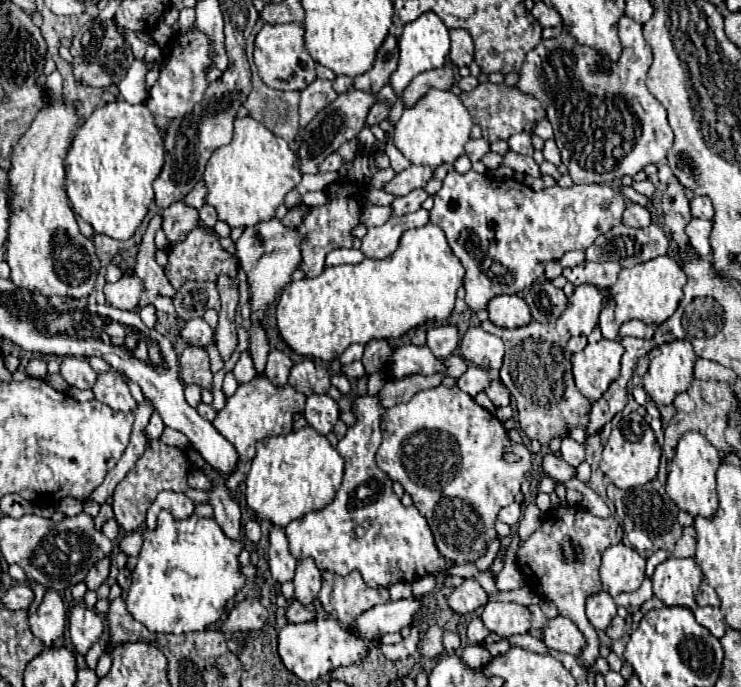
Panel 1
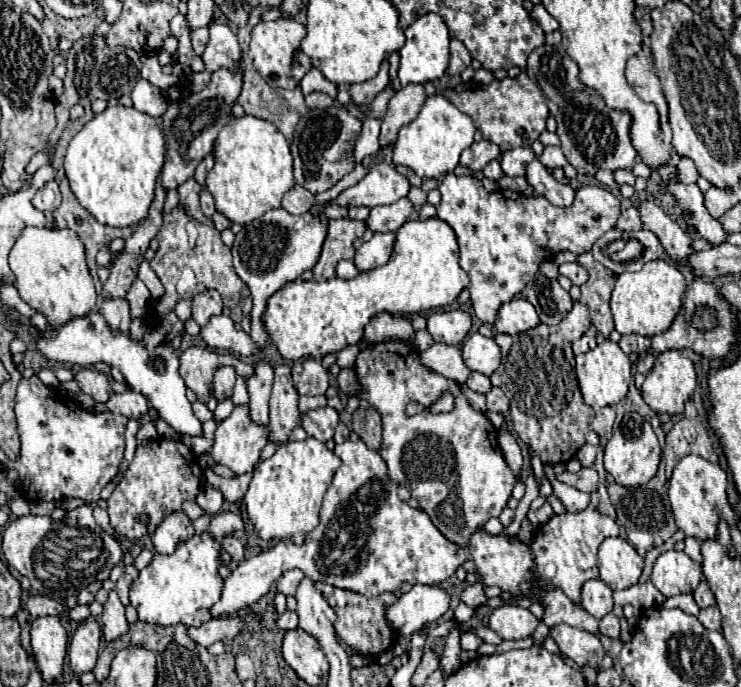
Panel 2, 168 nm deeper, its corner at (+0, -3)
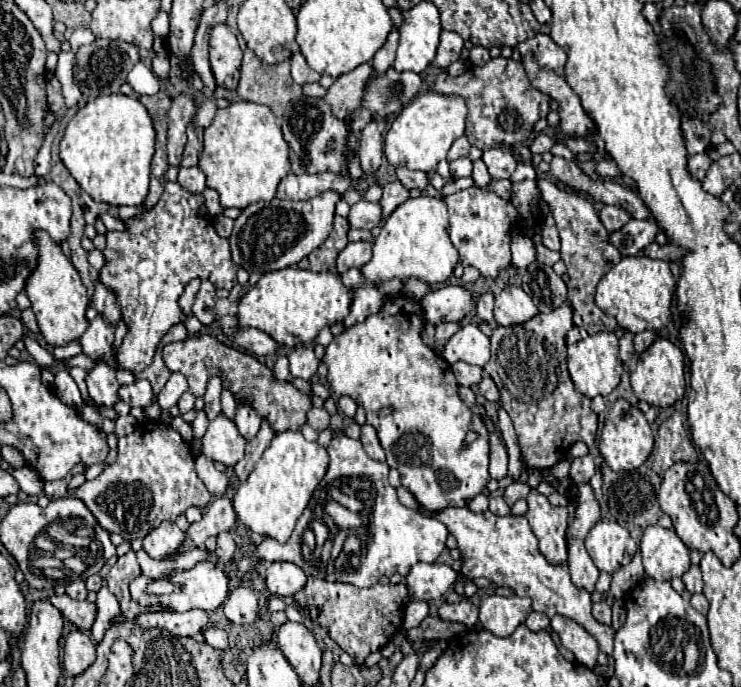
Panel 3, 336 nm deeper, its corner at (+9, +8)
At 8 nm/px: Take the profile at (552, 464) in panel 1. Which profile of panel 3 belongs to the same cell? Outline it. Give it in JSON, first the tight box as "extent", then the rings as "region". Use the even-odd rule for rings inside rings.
{"extent":[571,454,595,484],"region":[[[587,454],[583,458],[573,458],[571,462],[571,480],[575,484],[583,484],[583,482],[589,482],[589,478],[595,474],[595,464],[593,464],[593,458]]]}

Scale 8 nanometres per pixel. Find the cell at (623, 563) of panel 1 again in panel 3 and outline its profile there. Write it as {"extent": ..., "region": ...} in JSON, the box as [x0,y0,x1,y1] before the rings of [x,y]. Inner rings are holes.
{"extent":[585,520,637,574],"region":[[[599,520],[599,522],[589,530],[589,534],[587,534],[587,538],[585,538],[585,548],[587,548],[591,560],[595,562],[595,566],[597,566],[601,572],[613,574],[613,572],[617,572],[621,566],[627,566],[627,564],[633,560],[633,556],[635,556],[635,552],[637,552],[637,542],[629,536],[627,528],[619,526],[617,522],[613,522],[613,520]]]}

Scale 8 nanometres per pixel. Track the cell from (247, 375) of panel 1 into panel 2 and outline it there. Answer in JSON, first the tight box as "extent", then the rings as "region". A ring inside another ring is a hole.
{"extent":[232,377,248,405],"region":[[[242,377],[236,379],[236,387],[234,387],[234,395],[232,395],[234,405],[246,405],[248,403],[248,391],[246,391],[246,381]]]}

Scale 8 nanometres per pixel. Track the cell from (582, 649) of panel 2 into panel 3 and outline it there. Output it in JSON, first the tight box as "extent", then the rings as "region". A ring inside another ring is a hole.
{"extent":[551,616,599,668],"region":[[[553,616],[551,628],[559,634],[561,644],[575,654],[579,664],[583,664],[585,668],[595,668],[599,646],[597,646],[597,640],[583,626],[579,626],[571,618]]]}

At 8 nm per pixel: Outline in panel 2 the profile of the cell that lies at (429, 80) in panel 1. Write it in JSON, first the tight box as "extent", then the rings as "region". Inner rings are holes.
{"extent":[380,85,428,149],"region":[[[406,85],[396,91],[396,95],[388,103],[388,111],[380,127],[380,149],[396,143],[398,131],[416,119],[426,97],[428,95],[424,91],[424,85]]]}

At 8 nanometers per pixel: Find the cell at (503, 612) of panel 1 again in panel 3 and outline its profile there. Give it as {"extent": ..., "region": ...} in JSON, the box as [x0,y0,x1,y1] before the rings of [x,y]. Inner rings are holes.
{"extent":[479,594,531,636],"region":[[[491,594],[481,600],[479,622],[485,630],[495,636],[509,636],[519,624],[527,620],[531,612],[531,600],[519,596],[497,596]]]}

